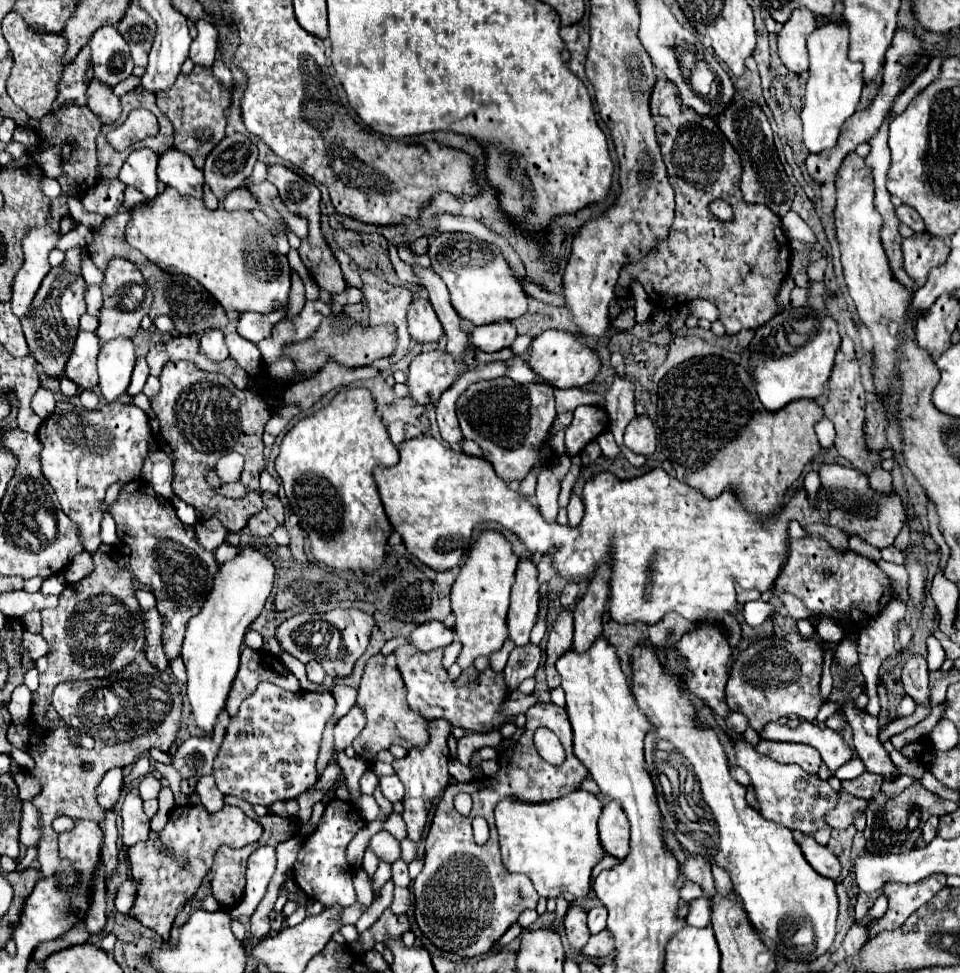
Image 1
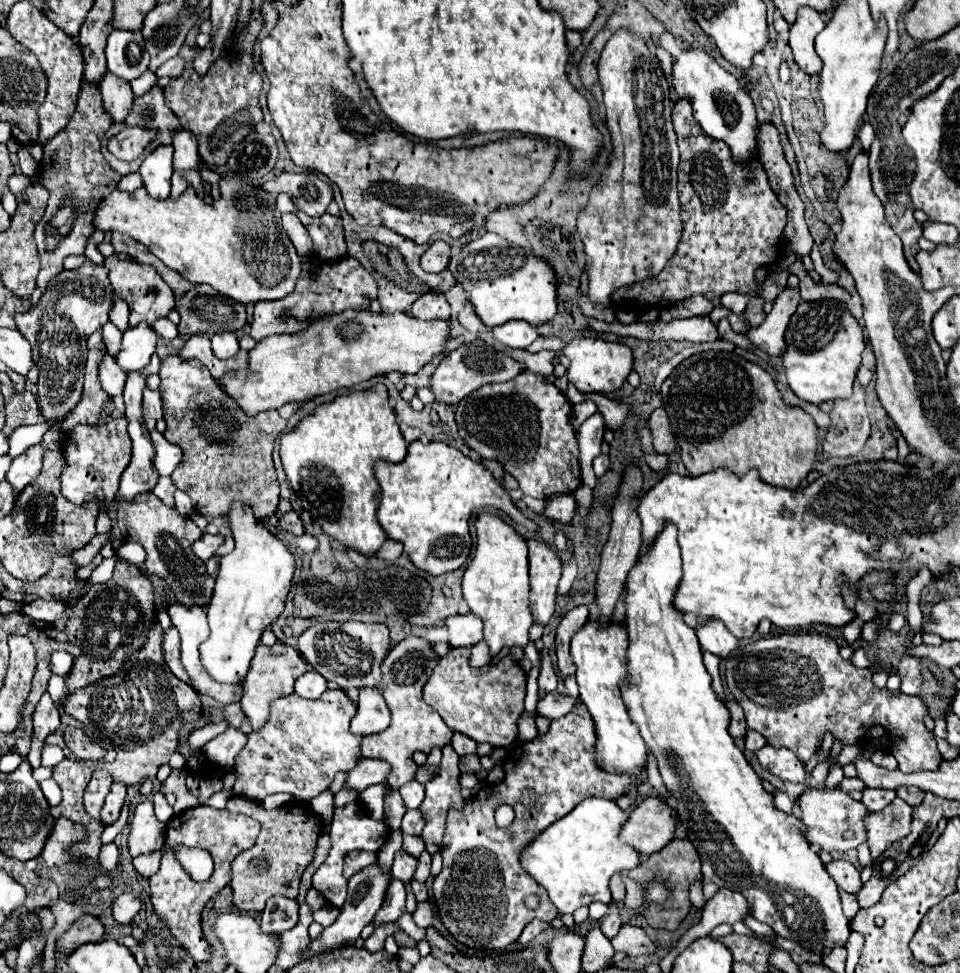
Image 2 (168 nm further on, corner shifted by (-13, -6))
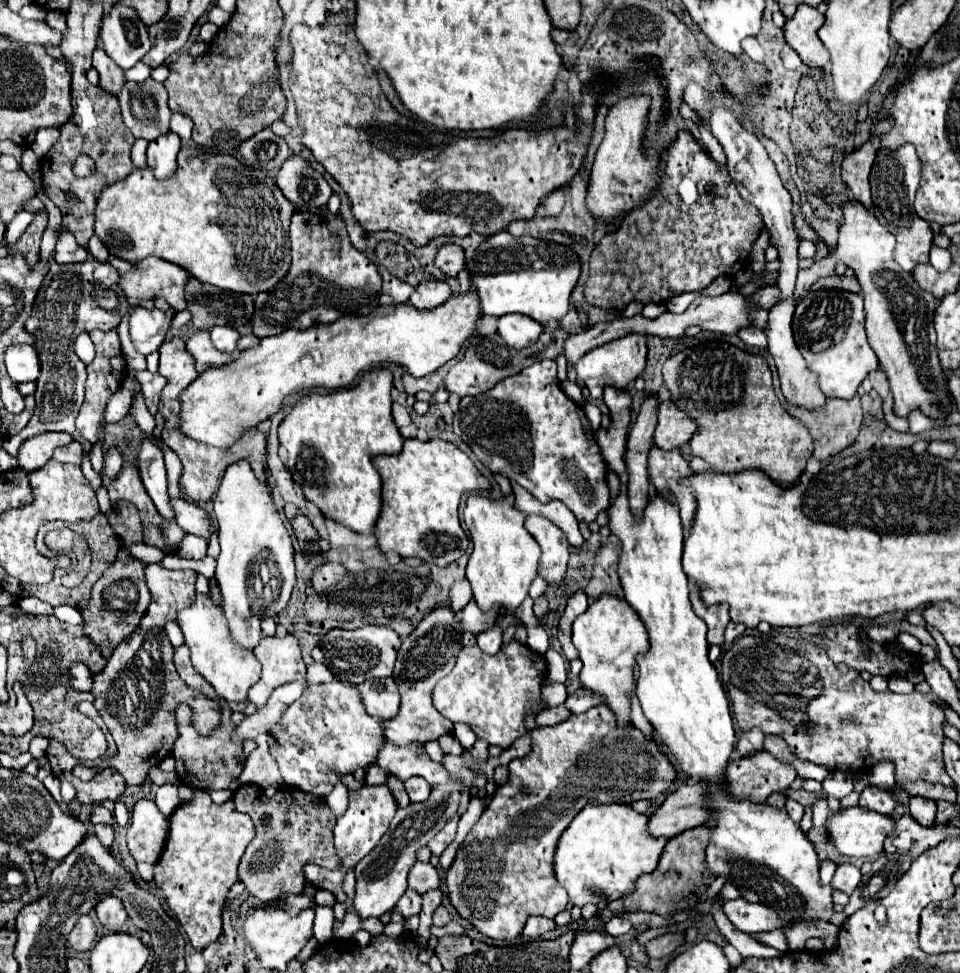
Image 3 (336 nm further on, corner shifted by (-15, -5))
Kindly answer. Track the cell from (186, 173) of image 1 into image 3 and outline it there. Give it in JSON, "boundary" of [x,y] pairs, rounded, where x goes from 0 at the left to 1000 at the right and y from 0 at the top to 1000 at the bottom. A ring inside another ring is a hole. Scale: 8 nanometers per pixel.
{"boundary":[[[180,116],[180,120],[178,120],[178,135],[184,137],[191,145],[197,145],[199,137],[201,137],[201,124],[197,120],[193,120],[193,118]]]}

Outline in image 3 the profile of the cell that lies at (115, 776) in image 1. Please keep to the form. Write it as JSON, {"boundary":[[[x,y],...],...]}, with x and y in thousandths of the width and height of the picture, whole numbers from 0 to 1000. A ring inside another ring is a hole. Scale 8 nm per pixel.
{"boundary":[[[101,827],[95,836],[95,844],[97,846],[107,846],[107,848],[118,848],[118,836],[111,829]]]}

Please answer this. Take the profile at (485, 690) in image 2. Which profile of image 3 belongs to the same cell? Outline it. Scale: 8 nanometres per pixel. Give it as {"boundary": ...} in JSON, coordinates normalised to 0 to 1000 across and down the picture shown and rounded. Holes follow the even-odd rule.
{"boundary":[[[526,661],[518,673],[505,673],[497,663],[482,665],[472,690],[451,708],[451,723],[472,743],[484,743],[497,760],[530,770],[536,760],[549,753],[545,737],[561,720],[568,700],[568,679],[549,663]]]}

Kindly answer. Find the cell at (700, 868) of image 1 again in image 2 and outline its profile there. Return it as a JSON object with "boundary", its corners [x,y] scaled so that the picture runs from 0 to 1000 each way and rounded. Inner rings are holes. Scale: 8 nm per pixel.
{"boundary":[[[751,913],[732,933],[730,937],[730,948],[724,950],[722,954],[718,954],[709,966],[707,966],[707,974],[716,974],[722,966],[726,964],[734,964],[739,962],[739,958],[749,952],[749,950],[766,950],[772,948],[776,941],[782,939],[782,931],[780,927],[774,923],[772,917],[764,917],[759,913]]]}

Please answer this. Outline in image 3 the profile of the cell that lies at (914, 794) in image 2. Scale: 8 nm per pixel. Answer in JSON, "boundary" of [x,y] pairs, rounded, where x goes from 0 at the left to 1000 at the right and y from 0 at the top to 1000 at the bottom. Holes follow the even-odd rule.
{"boundary":[[[949,817],[949,819],[947,819],[947,834],[949,834],[949,838],[951,838],[959,848],[964,848],[964,850],[970,850],[970,848],[972,848],[972,842],[974,842],[972,827],[974,827],[974,823],[970,823],[970,821],[955,819],[955,817]]]}

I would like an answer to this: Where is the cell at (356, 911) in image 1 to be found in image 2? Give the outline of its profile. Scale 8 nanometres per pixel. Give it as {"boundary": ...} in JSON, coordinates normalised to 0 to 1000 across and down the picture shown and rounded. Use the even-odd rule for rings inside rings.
{"boundary":[[[407,904],[405,909],[405,921],[401,923],[401,929],[391,941],[393,950],[399,948],[411,948],[422,937],[422,909],[418,904]]]}

